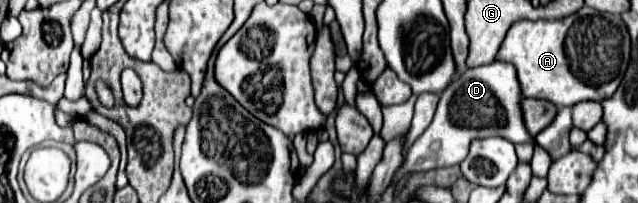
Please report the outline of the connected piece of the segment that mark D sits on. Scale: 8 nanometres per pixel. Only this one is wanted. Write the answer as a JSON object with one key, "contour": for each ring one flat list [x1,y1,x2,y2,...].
{"contour":[[494,61,488,65,466,69,452,79,452,83,440,95,434,121,410,147,406,163,396,173,392,185,396,185,396,181,408,171,418,173,436,167,460,165,468,155,474,139,484,139,492,135,504,137,514,145,534,143,522,117,522,91,518,85,516,69,512,63,506,61]]}

